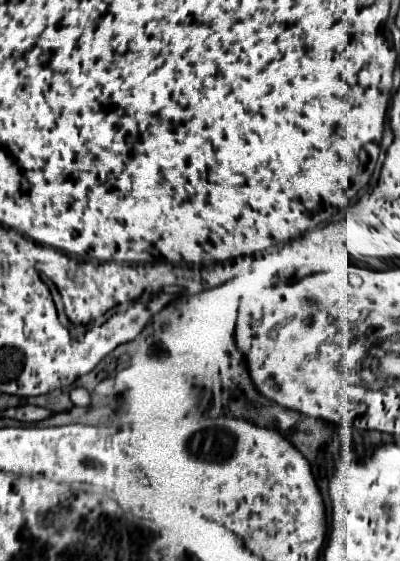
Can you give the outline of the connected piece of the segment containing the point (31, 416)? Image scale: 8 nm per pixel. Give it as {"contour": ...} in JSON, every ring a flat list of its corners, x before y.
{"contour":[[21,406,21,422,41,422,49,418,51,412,37,406]]}

